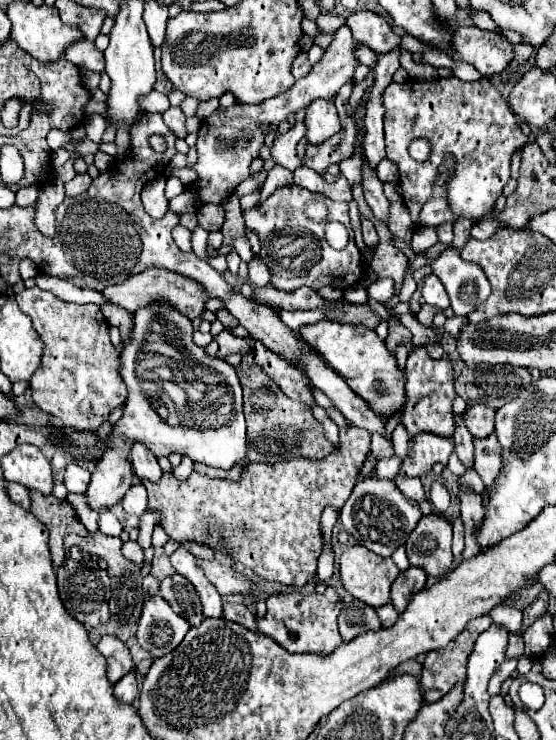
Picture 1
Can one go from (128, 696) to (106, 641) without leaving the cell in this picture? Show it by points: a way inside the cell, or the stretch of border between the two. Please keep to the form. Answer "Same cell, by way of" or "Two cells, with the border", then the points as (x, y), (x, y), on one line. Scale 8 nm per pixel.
Two cells, with the border (114, 685), (117, 682), (119, 682), (119, 680), (121, 680), (123, 676), (126, 676), (129, 672), (131, 672), (131, 670), (135, 670)

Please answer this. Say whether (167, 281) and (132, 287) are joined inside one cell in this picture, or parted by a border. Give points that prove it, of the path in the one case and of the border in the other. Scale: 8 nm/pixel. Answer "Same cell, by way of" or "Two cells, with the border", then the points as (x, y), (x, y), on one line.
Same cell, by way of (149, 289)

